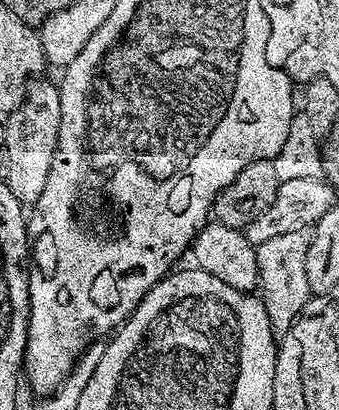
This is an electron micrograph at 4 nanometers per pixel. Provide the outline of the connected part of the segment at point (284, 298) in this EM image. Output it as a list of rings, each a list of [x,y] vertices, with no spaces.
[[[303,231],[281,233],[281,237],[269,237],[269,241],[258,244],[255,249],[259,287],[265,309],[269,313],[271,332],[277,337],[289,333],[297,318],[311,298],[313,292],[309,277],[305,277],[305,257],[309,239]]]

